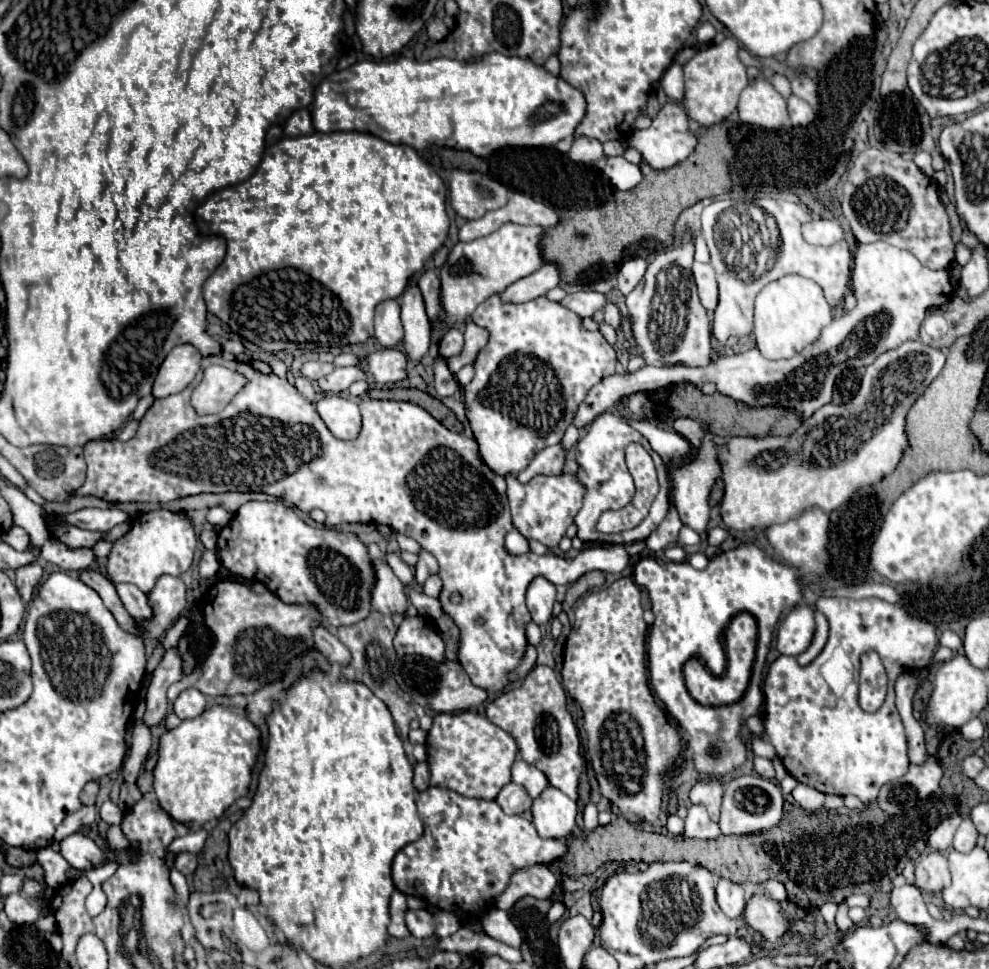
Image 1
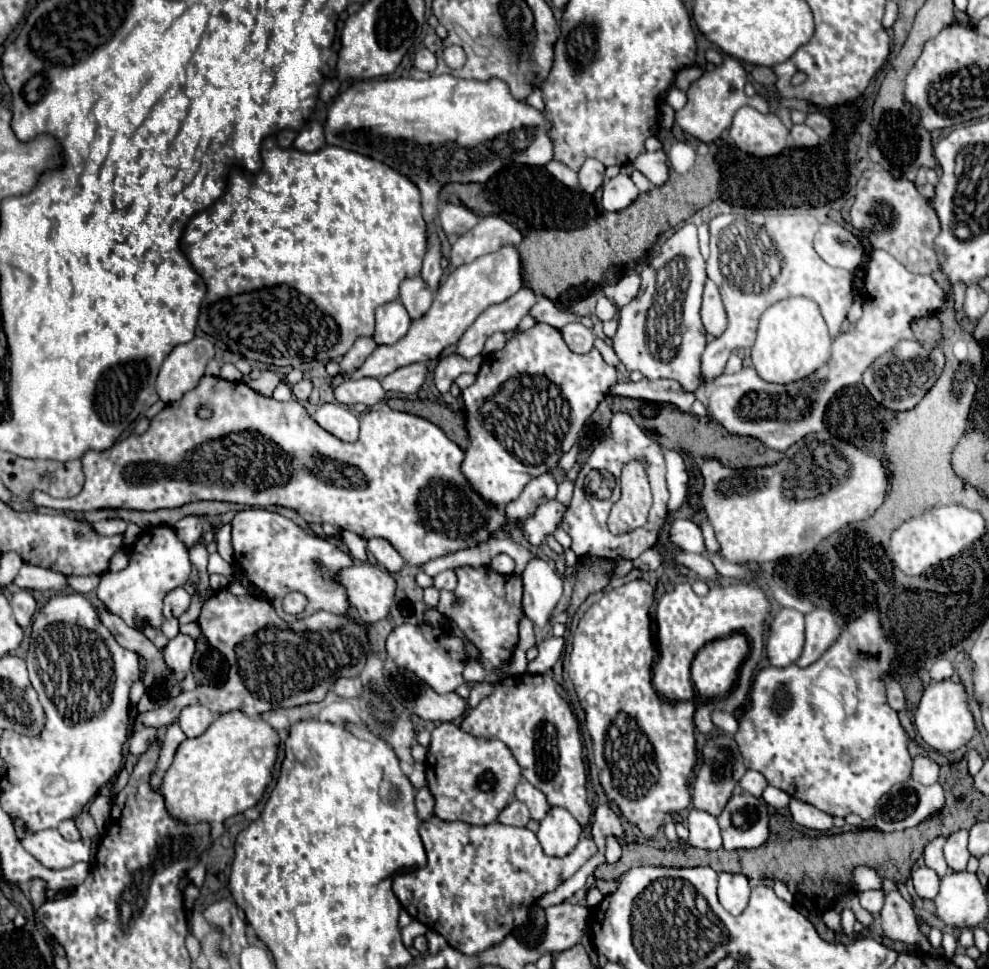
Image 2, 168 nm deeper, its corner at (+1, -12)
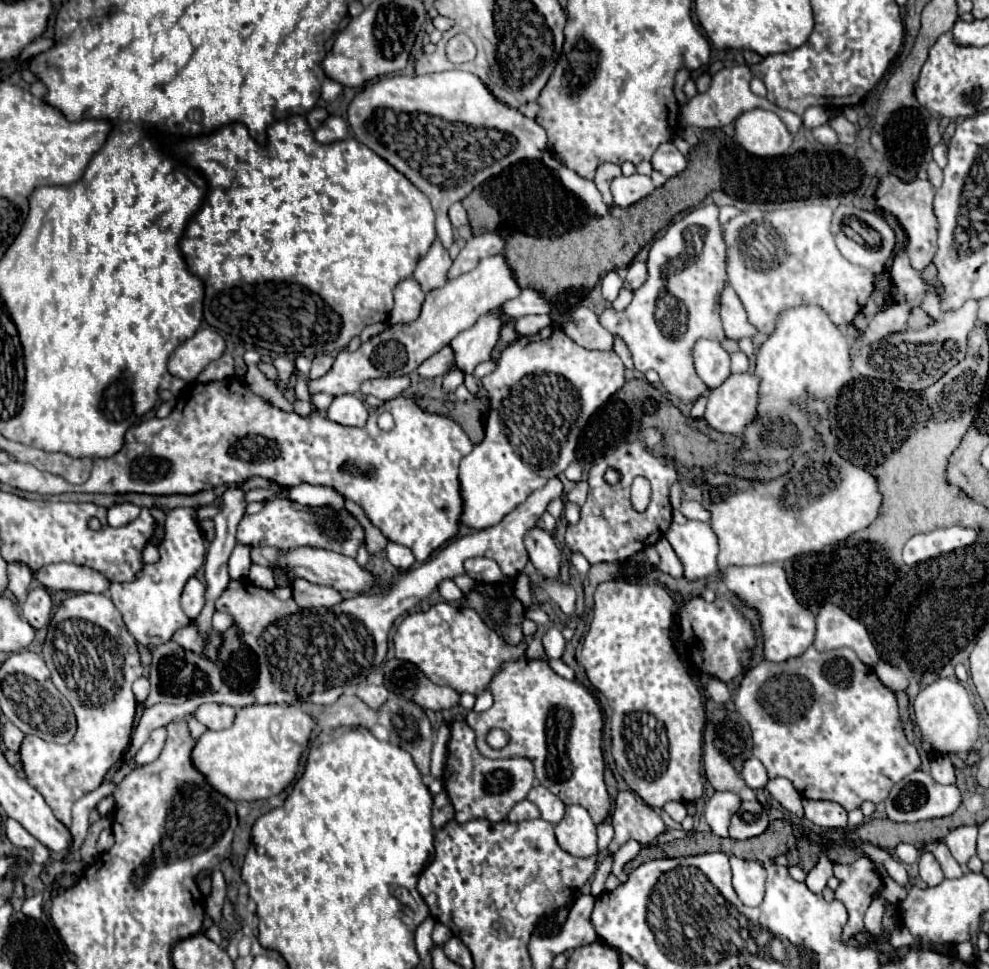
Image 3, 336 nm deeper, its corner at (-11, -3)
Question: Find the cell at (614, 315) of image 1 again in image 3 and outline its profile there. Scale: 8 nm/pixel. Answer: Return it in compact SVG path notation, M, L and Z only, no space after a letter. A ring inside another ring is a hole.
M609 272L603 280L601 280L601 286L603 286L603 298L613 302L617 296L619 296L619 290L623 288L623 280L619 278L617 272Z

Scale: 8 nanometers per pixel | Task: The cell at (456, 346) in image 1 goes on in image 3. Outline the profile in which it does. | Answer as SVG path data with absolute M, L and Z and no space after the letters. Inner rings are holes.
M453 368L451 372L445 374L445 378L443 378L443 390L445 392L455 390L459 384L463 384L463 372L459 368Z

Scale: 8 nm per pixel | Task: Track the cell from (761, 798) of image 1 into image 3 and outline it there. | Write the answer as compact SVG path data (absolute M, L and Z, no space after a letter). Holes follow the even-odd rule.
M757 800L741 802L739 810L733 814L729 824L729 836L735 840L747 840L759 836L769 826L769 814L765 806Z

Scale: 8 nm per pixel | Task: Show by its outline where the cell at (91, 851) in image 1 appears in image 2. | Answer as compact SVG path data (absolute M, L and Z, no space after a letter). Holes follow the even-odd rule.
M19 817L13 819L13 825L23 849L47 869L67 869L73 863L91 859L91 843L87 845L83 841L65 841L57 829L31 833Z

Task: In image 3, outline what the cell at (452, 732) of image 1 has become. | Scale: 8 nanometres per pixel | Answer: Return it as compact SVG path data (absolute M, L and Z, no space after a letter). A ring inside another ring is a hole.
M451 722L451 738L447 746L447 760L443 770L443 786L455 808L457 822L469 822L475 818L505 820L509 810L527 798L531 786L535 784L533 764L527 758L503 758L491 760L479 754L475 746L475 734L467 722Z

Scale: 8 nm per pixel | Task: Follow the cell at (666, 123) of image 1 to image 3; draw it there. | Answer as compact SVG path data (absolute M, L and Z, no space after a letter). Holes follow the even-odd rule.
M667 142L667 144L661 144L661 146L655 150L655 154L653 154L653 158L651 158L651 164L653 164L653 168L655 168L657 172L661 172L665 178L673 178L673 176L677 176L679 172L685 170L687 158L685 158L671 142Z

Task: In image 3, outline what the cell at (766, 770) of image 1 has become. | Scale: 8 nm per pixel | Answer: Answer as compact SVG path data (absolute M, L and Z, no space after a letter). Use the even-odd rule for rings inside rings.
M749 758L743 764L743 780L747 782L749 788L753 790L761 790L767 786L769 776L767 776L767 768L757 760L757 758Z

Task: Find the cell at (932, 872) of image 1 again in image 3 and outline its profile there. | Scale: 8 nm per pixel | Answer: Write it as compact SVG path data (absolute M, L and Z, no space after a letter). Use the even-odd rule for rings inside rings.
M923 852L923 856L919 858L919 876L923 878L923 882L927 886L937 886L937 884L941 884L945 880L941 866L933 858L931 852Z

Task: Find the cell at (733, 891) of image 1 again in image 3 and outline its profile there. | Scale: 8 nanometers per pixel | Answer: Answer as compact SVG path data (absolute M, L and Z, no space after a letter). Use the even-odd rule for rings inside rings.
M731 856L729 860L733 868L733 888L739 900L745 906L759 906L765 894L765 868L757 860L741 860L735 856Z

